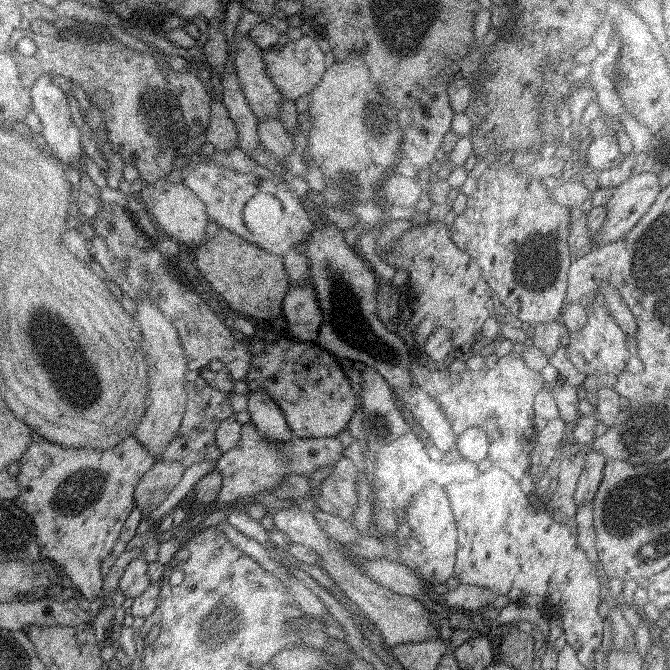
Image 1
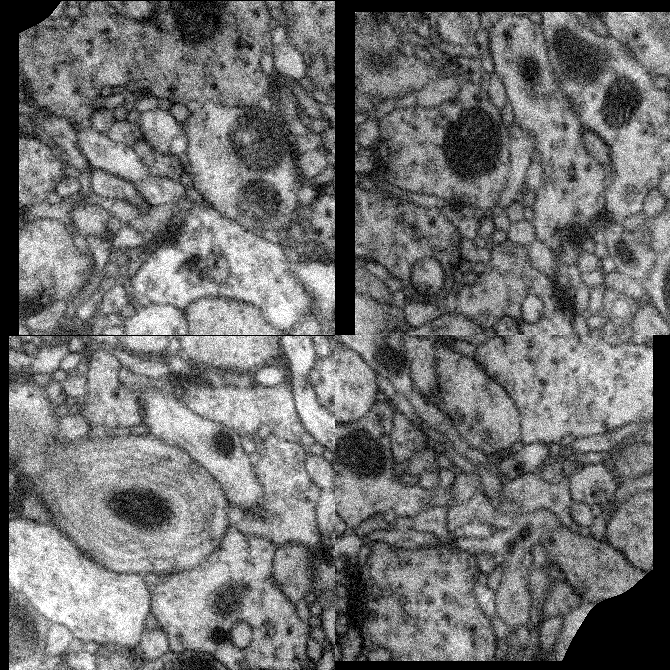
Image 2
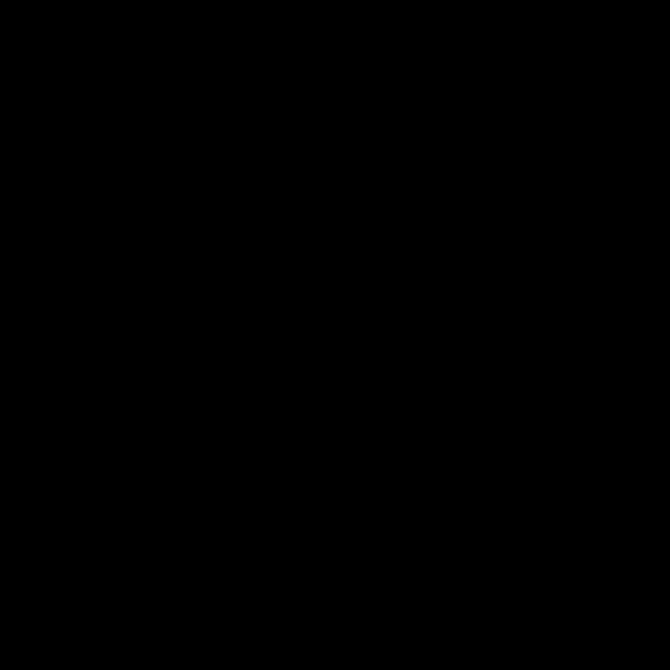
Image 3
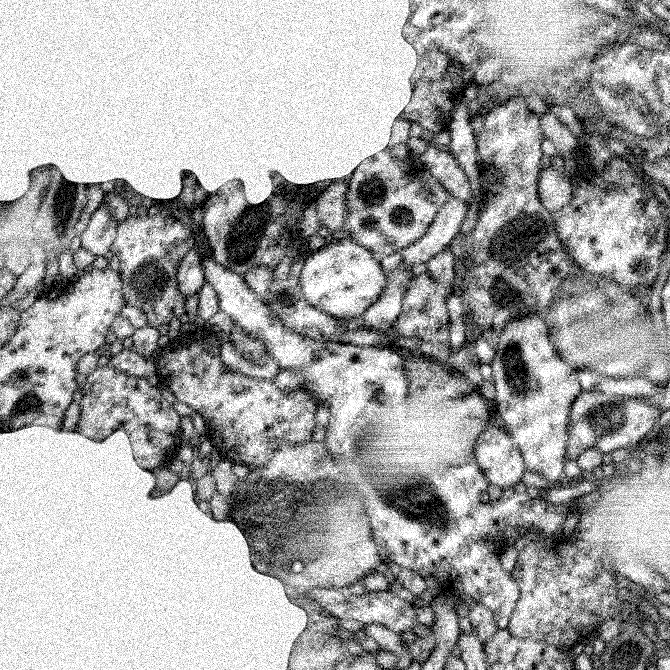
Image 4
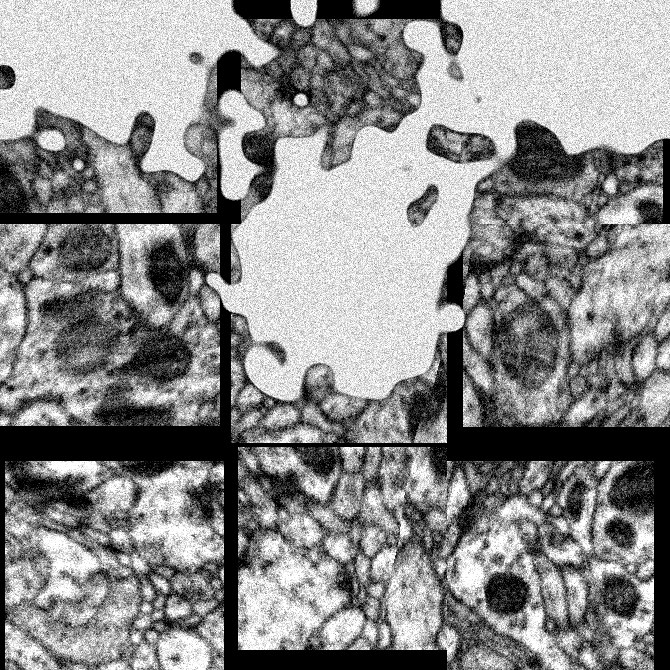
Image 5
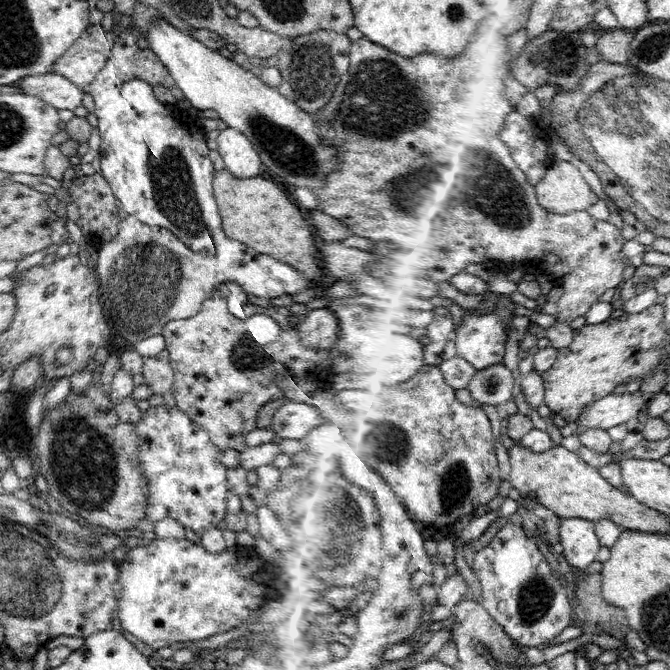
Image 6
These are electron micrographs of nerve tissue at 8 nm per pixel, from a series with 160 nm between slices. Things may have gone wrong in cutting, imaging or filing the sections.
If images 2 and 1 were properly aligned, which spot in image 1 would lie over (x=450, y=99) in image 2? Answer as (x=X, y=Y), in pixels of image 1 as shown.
(x=552, y=204)

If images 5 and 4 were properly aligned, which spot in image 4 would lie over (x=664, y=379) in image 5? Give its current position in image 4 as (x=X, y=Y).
(x=12, y=265)

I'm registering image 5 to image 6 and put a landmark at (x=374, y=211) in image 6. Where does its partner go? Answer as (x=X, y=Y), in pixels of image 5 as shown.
(x=189, y=326)

